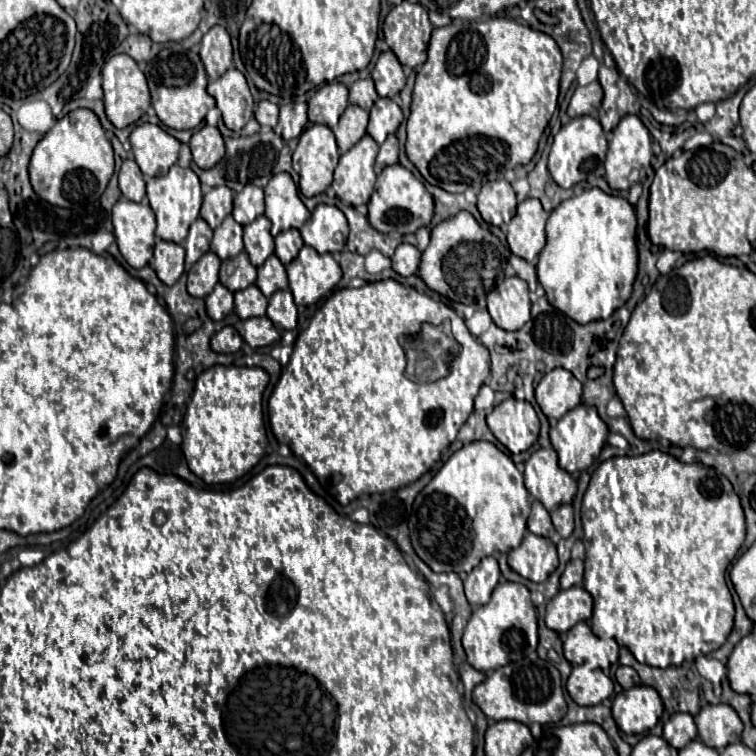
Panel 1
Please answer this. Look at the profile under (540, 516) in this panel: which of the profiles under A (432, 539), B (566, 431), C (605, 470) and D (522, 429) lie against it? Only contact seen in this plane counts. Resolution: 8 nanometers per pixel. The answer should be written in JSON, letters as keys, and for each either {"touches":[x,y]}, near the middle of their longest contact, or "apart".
{"A":{"touches":[528,516]},"B":"apart","C":"apart","D":"apart"}

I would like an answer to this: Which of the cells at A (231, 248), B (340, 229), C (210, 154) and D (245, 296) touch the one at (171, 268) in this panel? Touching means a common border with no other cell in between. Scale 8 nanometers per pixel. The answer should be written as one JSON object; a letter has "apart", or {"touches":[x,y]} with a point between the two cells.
{"A":"apart","B":"apart","C":"apart","D":"apart"}

